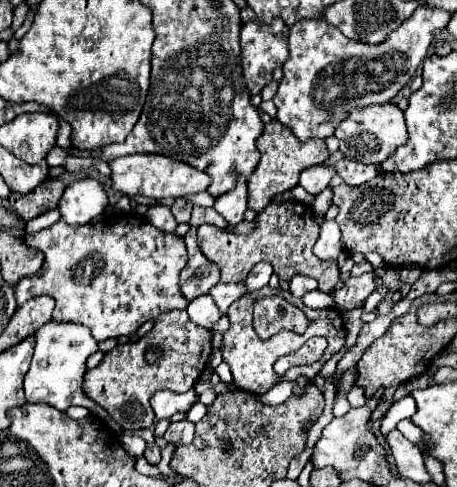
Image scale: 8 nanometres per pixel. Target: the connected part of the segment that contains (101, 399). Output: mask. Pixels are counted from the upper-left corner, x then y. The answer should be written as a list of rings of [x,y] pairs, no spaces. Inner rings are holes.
[[[186,310],[164,312],[156,318],[154,328],[146,336],[124,346],[118,344],[114,350],[106,352],[102,362],[84,374],[84,392],[98,406],[104,406],[122,430],[148,428],[154,422],[150,398],[158,390],[188,392],[196,386],[212,352],[210,338],[212,334],[208,330],[190,322]],[[152,344],[162,346],[162,358],[156,364],[148,364],[144,360],[144,352]]]

